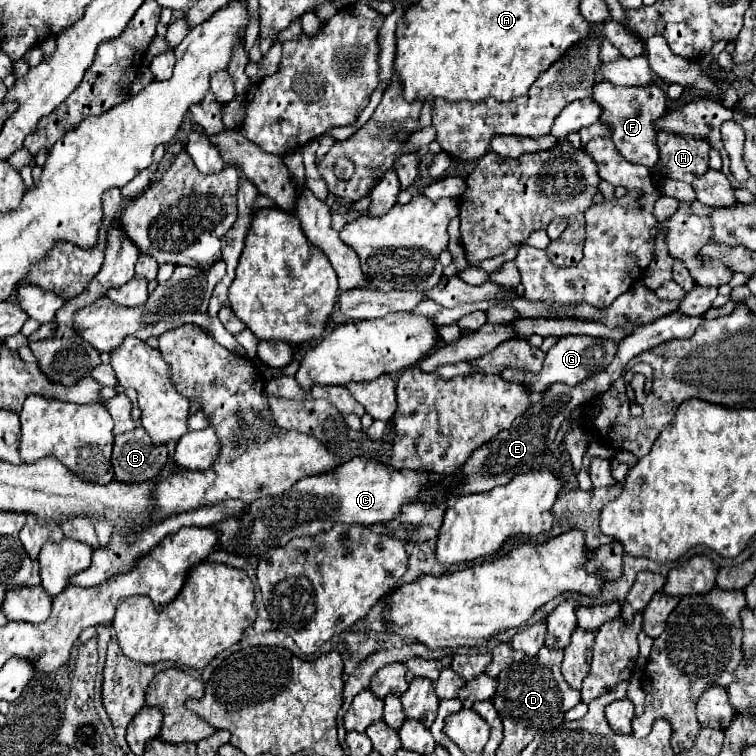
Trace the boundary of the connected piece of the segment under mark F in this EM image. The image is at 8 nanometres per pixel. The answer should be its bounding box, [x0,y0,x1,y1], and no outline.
[594,81,668,169]

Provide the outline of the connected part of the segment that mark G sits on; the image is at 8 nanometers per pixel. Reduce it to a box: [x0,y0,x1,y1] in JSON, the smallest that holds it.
[526,335,616,391]

